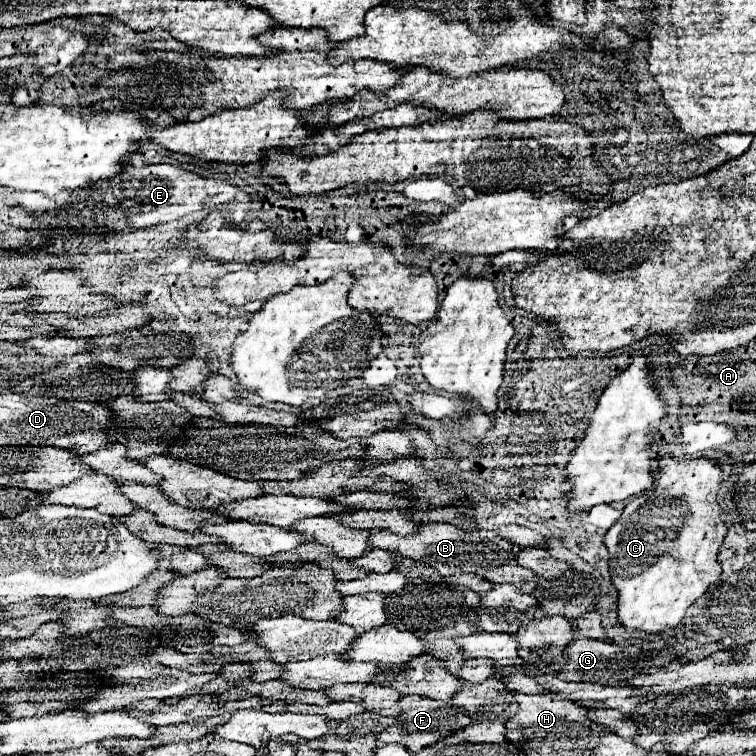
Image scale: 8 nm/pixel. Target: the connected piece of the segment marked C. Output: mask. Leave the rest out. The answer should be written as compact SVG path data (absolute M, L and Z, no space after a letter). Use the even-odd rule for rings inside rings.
M663 458L661 462L661 474L659 478L655 478L653 482L653 490L637 494L635 498L631 498L621 514L621 518L609 528L609 532L605 534L603 544L609 550L609 574L611 574L611 582L617 588L617 622L627 630L627 632L645 632L645 634L661 634L661 630L665 628L675 628L683 622L687 610L699 602L701 604L701 596L707 596L707 592L721 580L721 584L725 584L723 576L721 576L721 564L717 560L719 548L723 544L723 538L727 534L727 526L721 522L721 508L717 502L717 492L721 488L721 468L717 464L711 464L709 460L691 460L691 458L683 458L683 460L671 460L671 458Z

